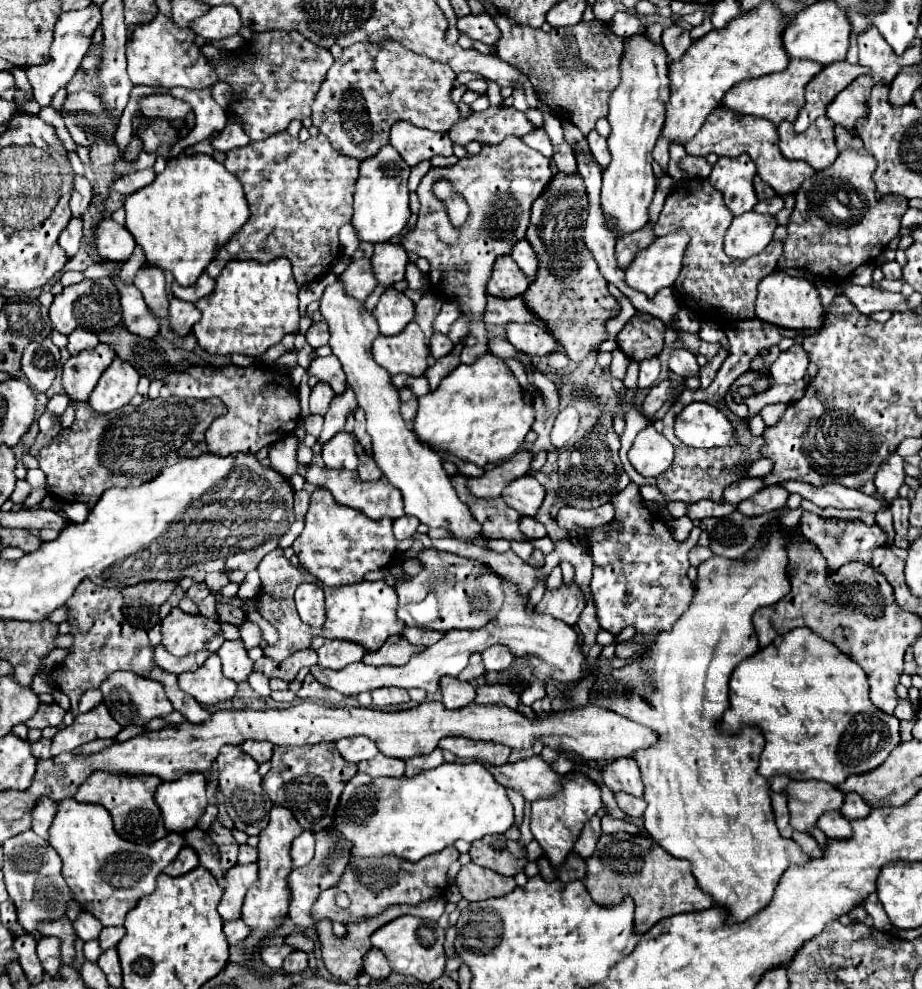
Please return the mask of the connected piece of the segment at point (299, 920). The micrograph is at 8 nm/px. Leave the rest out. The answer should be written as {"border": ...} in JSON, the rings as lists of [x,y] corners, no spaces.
{"border":[[[319,831],[317,835],[317,847],[315,857],[299,869],[293,869],[289,875],[289,889],[291,889],[291,905],[289,905],[289,919],[303,931],[315,931],[317,921],[311,915],[311,907],[317,901],[319,893],[333,887],[345,869],[343,863],[337,863],[333,871],[325,871],[321,863],[325,861],[325,855],[329,855],[329,847],[333,847],[333,835],[325,835],[325,831]]]}

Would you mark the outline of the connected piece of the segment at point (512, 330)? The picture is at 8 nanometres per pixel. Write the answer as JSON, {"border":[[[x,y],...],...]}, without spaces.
{"border":[[[509,323],[507,325],[507,341],[527,355],[551,355],[559,351],[559,343],[553,333],[537,323]]]}

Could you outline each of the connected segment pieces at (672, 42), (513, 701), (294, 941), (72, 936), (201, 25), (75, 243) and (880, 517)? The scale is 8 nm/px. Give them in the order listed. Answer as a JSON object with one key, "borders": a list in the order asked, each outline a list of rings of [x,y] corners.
{"borders":[[[[677,23],[671,25],[671,27],[667,27],[667,29],[663,31],[663,47],[665,47],[667,55],[669,55],[673,61],[681,59],[683,53],[689,49],[691,43],[693,43],[693,41],[691,41],[689,31],[683,29],[683,27],[677,25]]],[[[507,683],[479,685],[475,691],[477,691],[475,697],[477,705],[505,705],[509,709],[517,709],[519,705],[519,693],[515,693],[513,687]]],[[[291,933],[291,935],[285,937],[285,943],[293,945],[295,949],[301,949],[305,953],[311,953],[315,949],[315,941],[305,933]]],[[[67,917],[59,919],[57,923],[45,923],[45,927],[41,927],[41,935],[59,937],[61,939],[61,959],[63,959],[65,965],[73,965],[77,933],[73,929],[73,923]]],[[[219,5],[211,7],[203,17],[193,21],[193,31],[205,39],[221,41],[225,37],[237,35],[241,31],[243,23],[235,7],[231,5]]],[[[71,219],[69,225],[61,231],[59,235],[59,247],[69,255],[77,255],[79,247],[81,247],[81,237],[83,237],[83,221],[79,219]]],[[[885,505],[881,511],[877,511],[877,523],[881,527],[885,527],[885,533],[889,535],[889,543],[887,545],[891,545],[895,531],[893,531],[893,517],[891,517],[891,507],[889,505]]]]}

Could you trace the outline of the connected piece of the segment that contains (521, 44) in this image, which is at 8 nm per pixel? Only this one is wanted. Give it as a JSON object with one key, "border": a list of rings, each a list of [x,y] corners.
{"border":[[[505,15],[495,17],[501,37],[495,43],[499,57],[511,67],[519,69],[529,77],[541,103],[549,105],[561,121],[571,121],[583,135],[587,135],[597,119],[607,117],[609,97],[619,85],[619,65],[625,51],[625,39],[615,35],[605,23],[577,23],[573,27],[551,29],[543,33],[541,29],[531,29],[525,25],[509,23]]]}

